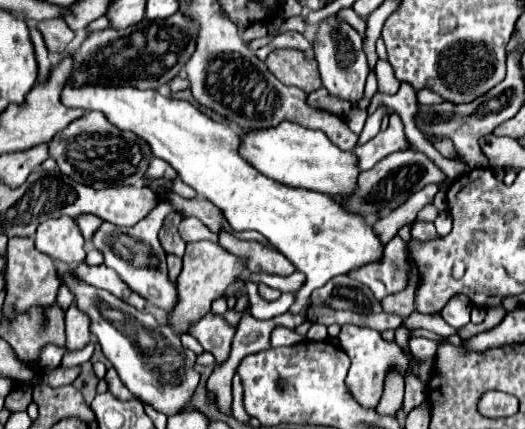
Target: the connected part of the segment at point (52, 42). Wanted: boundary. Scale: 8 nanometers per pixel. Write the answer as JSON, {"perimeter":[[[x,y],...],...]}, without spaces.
{"perimeter":[[[59,18],[47,20],[47,22],[41,20],[41,22],[37,24],[37,28],[39,28],[39,32],[43,34],[47,48],[49,48],[51,52],[55,52],[55,54],[63,52],[63,50],[67,48],[67,44],[71,42],[71,38],[73,38],[73,32],[69,30],[69,26],[67,26],[67,24],[59,24]]]}

